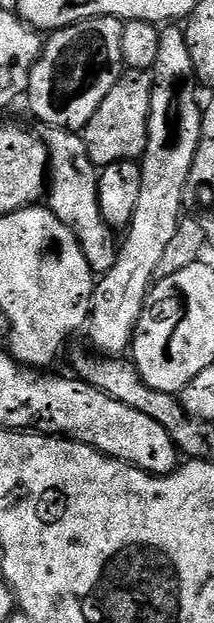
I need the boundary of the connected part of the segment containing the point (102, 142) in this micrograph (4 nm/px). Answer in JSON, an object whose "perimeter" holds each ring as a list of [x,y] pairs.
{"perimeter":[[[125,70],[110,93],[102,97],[102,105],[98,105],[94,117],[90,117],[82,132],[90,161],[97,168],[103,169],[127,159],[143,159],[148,140],[151,92],[152,77],[149,72]]]}

